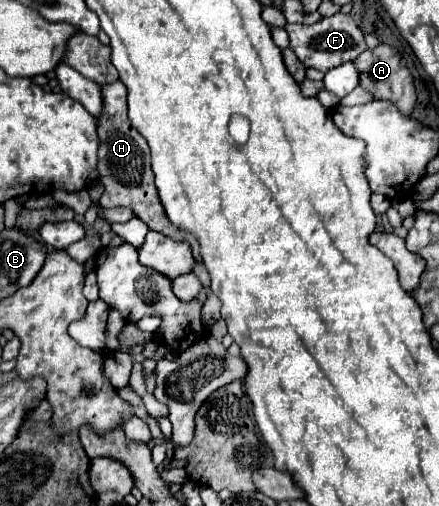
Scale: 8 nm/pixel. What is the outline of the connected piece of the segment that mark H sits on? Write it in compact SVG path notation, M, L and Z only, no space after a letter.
M122 81L102 85L102 113L96 117L96 131L98 131L98 179L104 185L104 193L100 197L100 207L128 207L134 211L138 219L142 219L152 231L164 233L174 241L186 241L192 247L193 257L200 261L200 247L191 233L182 233L174 229L170 219L164 213L164 207L158 199L154 187L154 173L150 169L150 149L146 139L130 125L126 115L126 85Z

